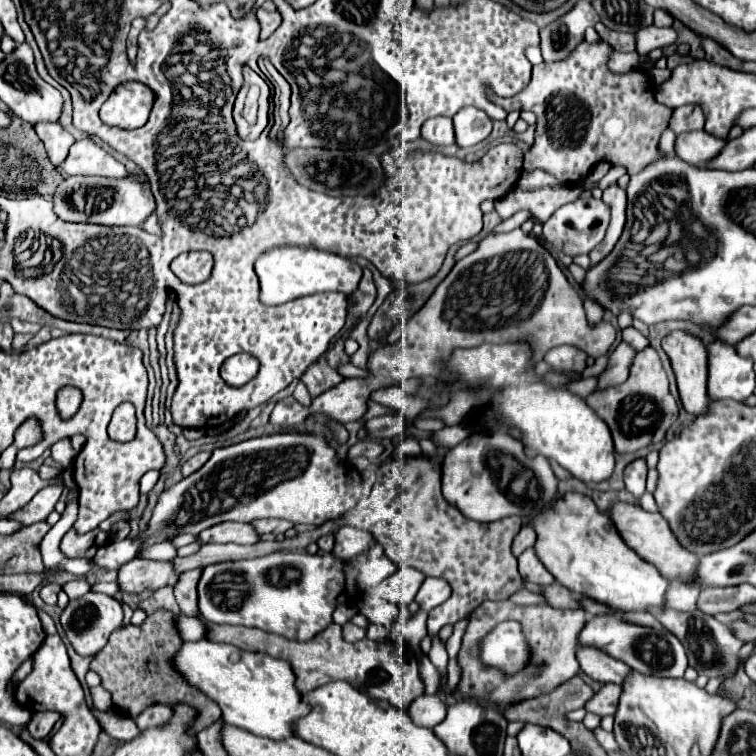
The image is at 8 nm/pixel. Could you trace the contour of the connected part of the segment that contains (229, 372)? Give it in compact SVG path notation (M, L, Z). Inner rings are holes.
M237 353L221 365L221 377L231 387L241 387L249 383L257 375L257 371L259 371L259 361L247 353Z

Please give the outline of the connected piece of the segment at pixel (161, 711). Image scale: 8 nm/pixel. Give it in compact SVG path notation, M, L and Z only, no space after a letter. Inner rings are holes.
M153 705L153 707L147 707L147 711L143 711L135 719L135 723L139 725L139 729L149 729L149 727L161 727L161 725L165 725L171 717L173 717L171 707Z

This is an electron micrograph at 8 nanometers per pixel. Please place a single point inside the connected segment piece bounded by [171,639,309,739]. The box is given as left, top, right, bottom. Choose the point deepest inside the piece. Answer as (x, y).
(255, 692)

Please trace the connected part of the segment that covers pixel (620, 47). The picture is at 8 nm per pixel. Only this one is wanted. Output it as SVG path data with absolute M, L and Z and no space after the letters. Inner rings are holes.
M597 23L595 29L597 29L599 37L601 37L603 41L607 41L615 51L621 51L621 53L631 53L631 51L635 51L635 39L633 39L633 35L611 31L611 29L607 29L603 23Z

